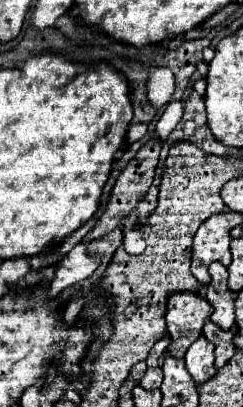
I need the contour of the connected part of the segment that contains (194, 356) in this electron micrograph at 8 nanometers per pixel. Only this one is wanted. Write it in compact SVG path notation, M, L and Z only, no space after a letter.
M199 337L185 353L185 365L193 381L205 383L217 375L217 369L213 365L215 355L213 355L213 343L209 343L205 337Z

